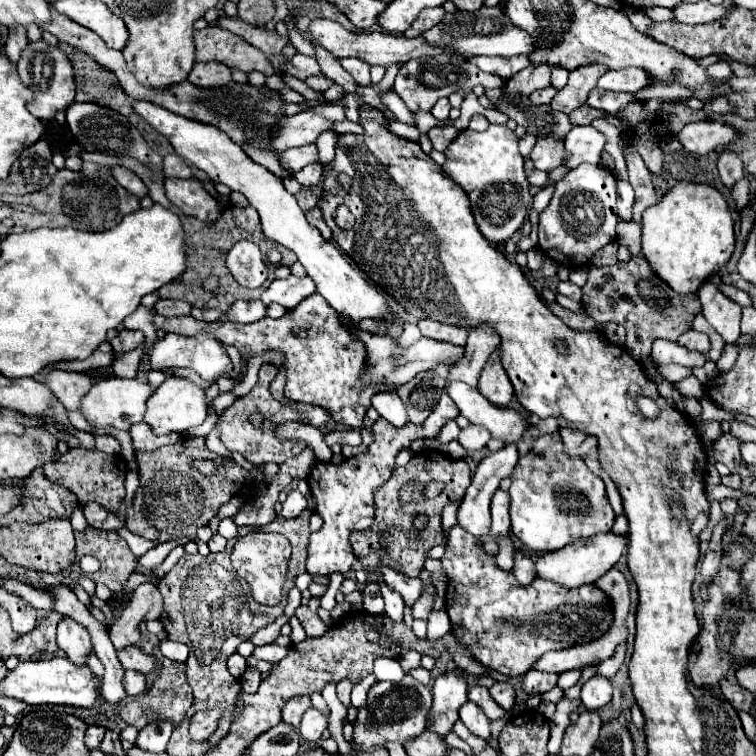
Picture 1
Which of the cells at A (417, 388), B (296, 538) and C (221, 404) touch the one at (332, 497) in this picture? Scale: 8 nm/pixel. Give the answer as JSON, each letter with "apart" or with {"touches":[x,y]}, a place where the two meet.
{"A":{"touches":[431,411]},"B":{"touches":[307,546]},"C":"apart"}

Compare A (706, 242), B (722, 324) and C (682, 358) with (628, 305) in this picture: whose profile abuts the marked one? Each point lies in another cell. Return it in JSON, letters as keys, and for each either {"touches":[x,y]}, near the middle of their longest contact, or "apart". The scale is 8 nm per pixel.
{"A":{"touches":[662,278]},"B":{"touches":[699,300]},"C":{"touches":[655,341]}}

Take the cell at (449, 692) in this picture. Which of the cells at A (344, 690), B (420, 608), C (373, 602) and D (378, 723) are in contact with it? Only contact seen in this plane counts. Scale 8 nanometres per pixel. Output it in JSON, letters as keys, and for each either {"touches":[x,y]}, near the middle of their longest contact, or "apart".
{"A":"apart","B":"apart","C":"apart","D":{"touches":[431,703]}}

